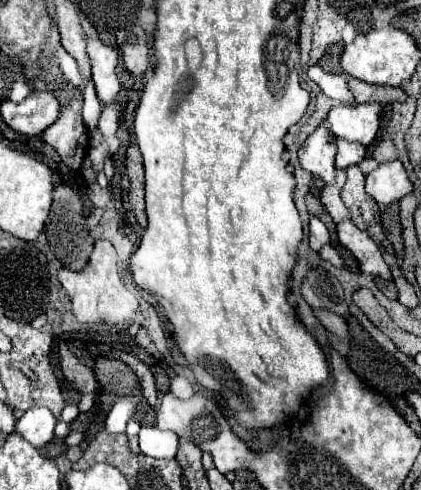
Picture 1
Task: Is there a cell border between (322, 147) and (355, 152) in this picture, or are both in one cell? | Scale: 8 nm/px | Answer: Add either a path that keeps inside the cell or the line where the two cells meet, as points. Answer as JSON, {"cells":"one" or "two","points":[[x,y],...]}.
{"cells":"two","points":[[335,136],[333,138],[333,142],[337,149],[335,156],[335,168],[337,169]]}

